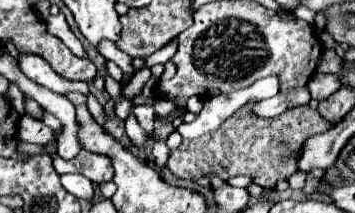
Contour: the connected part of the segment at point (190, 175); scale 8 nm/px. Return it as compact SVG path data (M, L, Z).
M250 100L228 120L224 120L218 130L208 132L196 140L182 140L182 144L170 152L166 168L184 180L200 180L208 174L228 180L244 174L266 188L276 188L280 180L288 180L298 170L304 142L312 134L330 130L330 122L326 122L326 118L322 118L318 110L310 106L290 108L274 118L262 118L254 114L254 106L256 100Z

